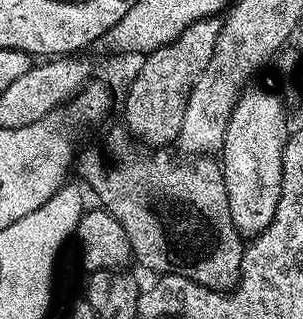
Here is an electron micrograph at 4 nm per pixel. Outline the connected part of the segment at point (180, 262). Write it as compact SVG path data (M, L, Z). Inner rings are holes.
M115 136L105 137L103 148L107 151L107 160L111 164L102 164L101 161L95 160L84 170L83 176L91 183L91 188L95 191L96 198L99 199L96 201L98 201L106 212L113 214L113 218L117 218L117 222L121 222L121 226L125 229L125 238L129 238L129 246L131 247L134 263L136 265L139 263L141 267L155 272L151 274L184 276L190 280L198 280L201 286L205 286L214 292L232 291L235 285L239 283L239 271L241 270L241 262L243 261L245 240L244 237L240 236L237 226L233 226L233 214L229 214L229 198L225 194L225 182L223 181L223 169L220 161L207 154L176 155L174 151L171 153L171 150L152 150L134 138L126 139L118 140Z

